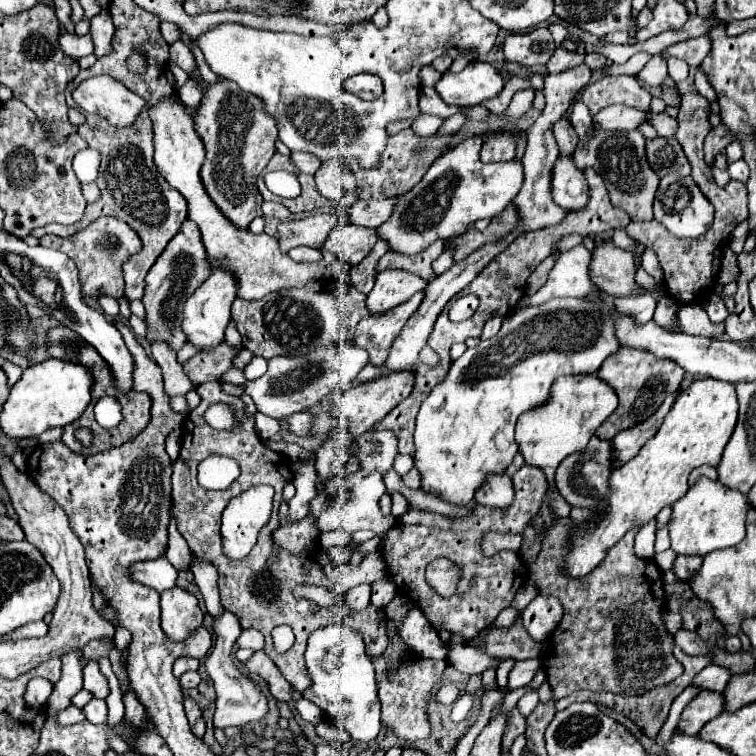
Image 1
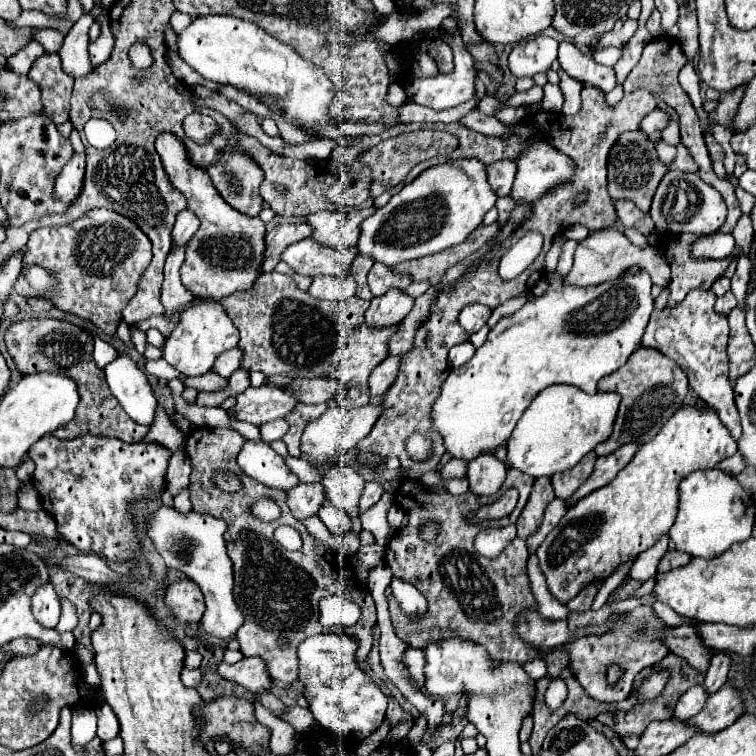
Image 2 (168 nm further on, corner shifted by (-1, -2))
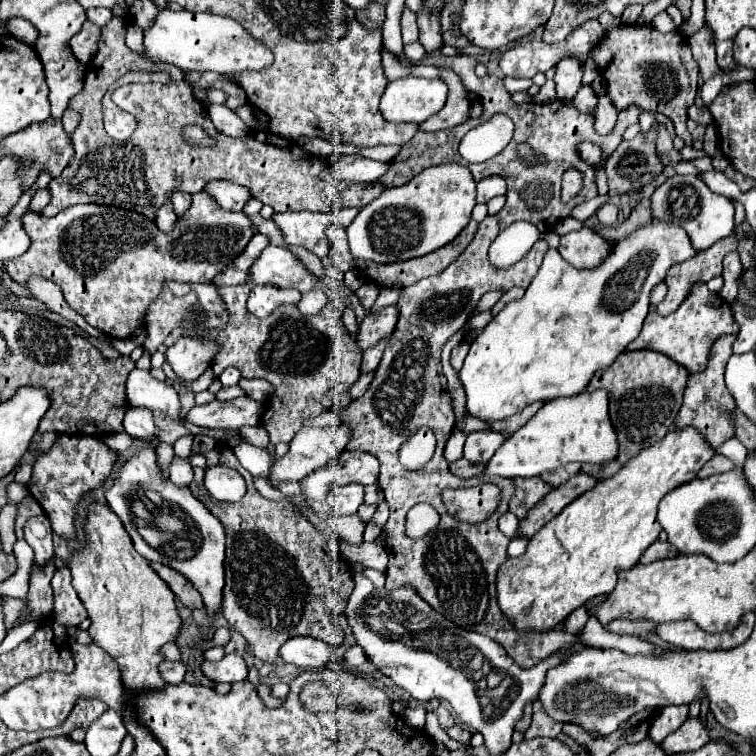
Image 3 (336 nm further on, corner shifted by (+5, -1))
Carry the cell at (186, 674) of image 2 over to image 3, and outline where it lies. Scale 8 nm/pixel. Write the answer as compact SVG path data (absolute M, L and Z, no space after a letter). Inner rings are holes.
M163 663L161 665L161 677L167 681L167 683L183 683L185 679L185 665L183 663Z

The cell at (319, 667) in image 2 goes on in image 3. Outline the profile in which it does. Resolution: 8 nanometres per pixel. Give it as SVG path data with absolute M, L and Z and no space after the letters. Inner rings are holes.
M293 637L281 647L281 659L293 663L299 671L313 671L325 667L327 661L335 655L335 649L313 637Z

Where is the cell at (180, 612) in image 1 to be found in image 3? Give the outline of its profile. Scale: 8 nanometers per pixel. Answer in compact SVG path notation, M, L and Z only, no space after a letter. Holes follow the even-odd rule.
M151 563L151 567L157 571L157 575L169 585L169 589L175 593L175 597L189 609L201 609L201 595L199 591L185 579L181 573L173 571L171 567L165 567L163 563Z

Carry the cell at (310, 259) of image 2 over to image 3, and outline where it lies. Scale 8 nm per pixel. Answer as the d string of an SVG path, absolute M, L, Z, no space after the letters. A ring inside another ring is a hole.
M269 245L251 267L251 283L273 283L305 293L315 289L319 279L289 249Z

